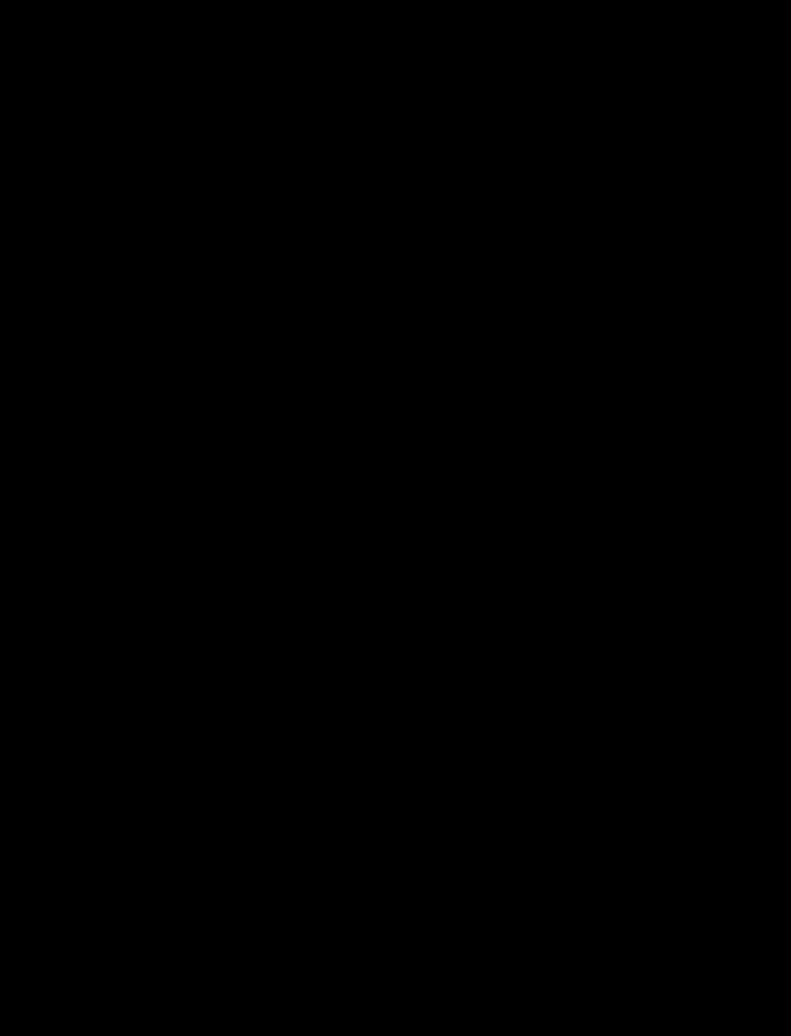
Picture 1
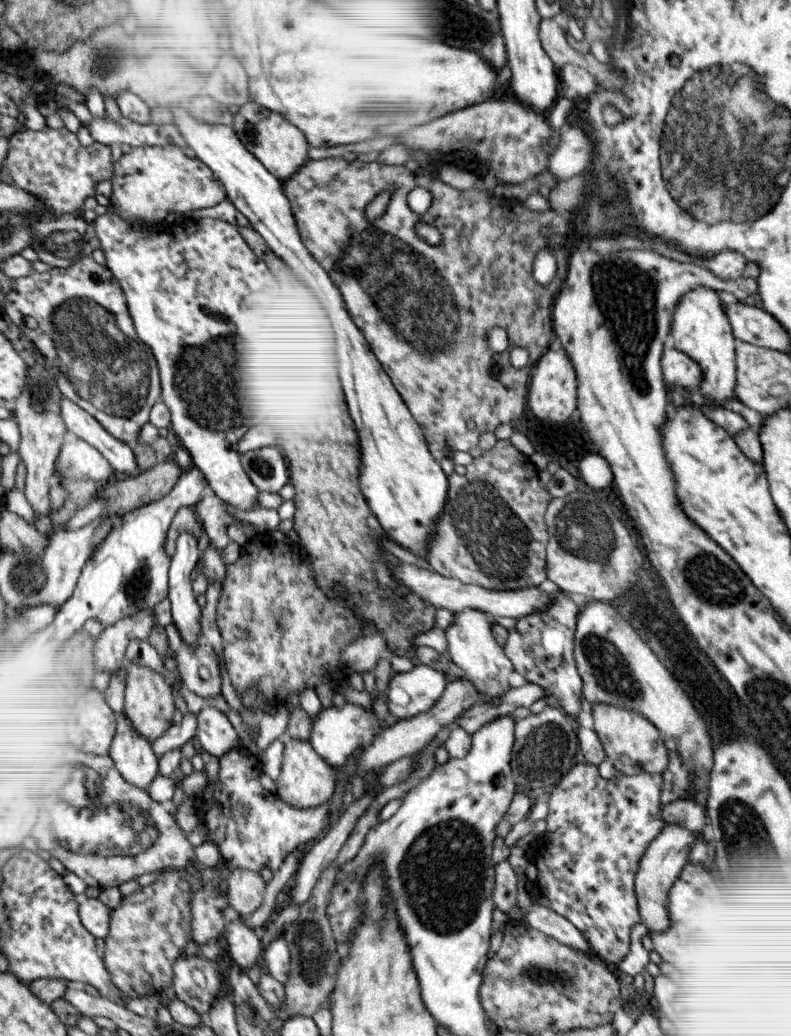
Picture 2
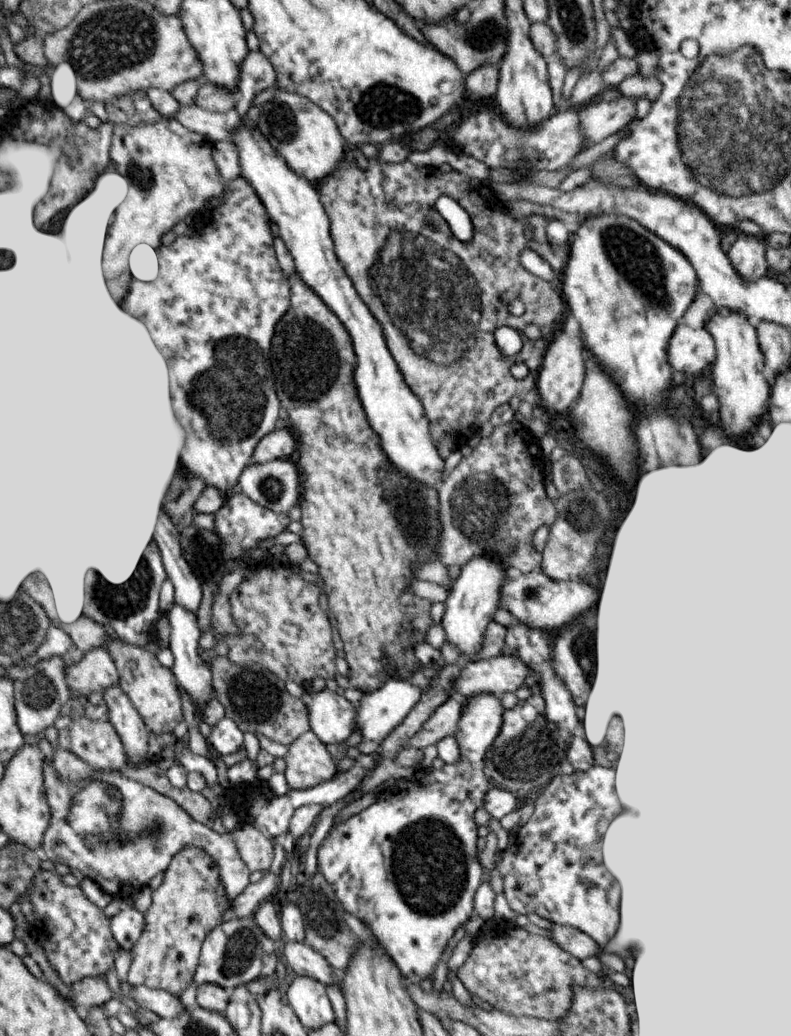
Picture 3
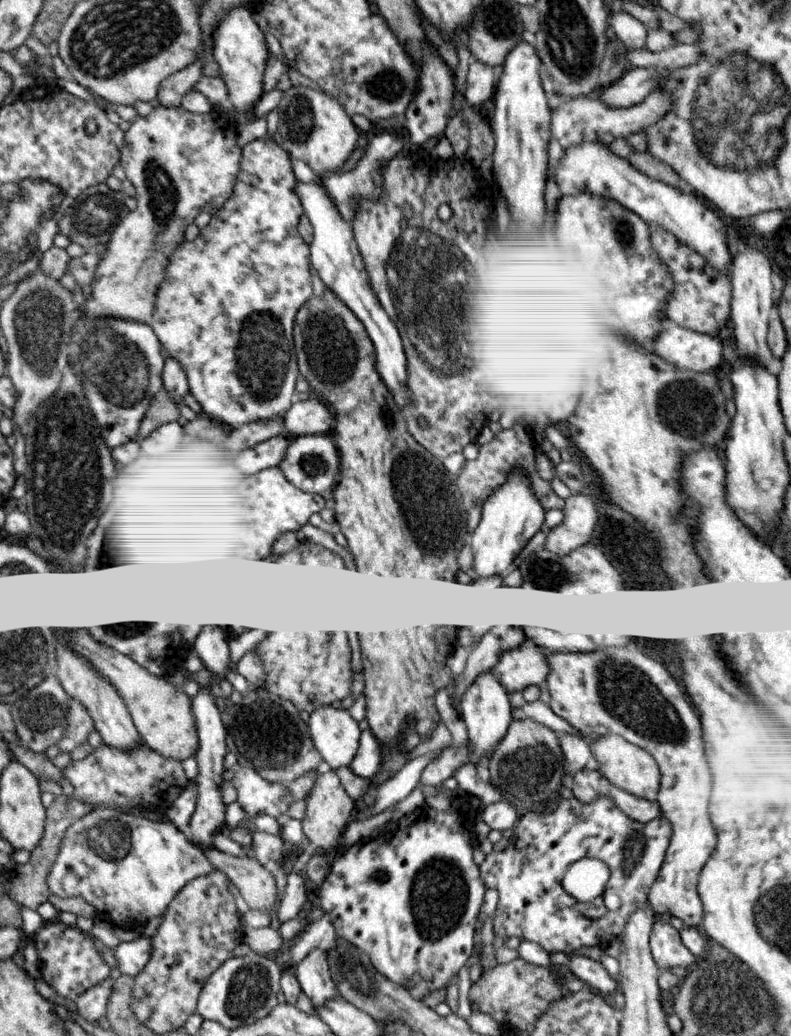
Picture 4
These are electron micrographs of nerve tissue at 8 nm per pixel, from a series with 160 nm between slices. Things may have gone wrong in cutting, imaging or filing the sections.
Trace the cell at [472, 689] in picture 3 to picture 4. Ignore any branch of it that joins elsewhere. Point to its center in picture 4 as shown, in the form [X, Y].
[526, 666]

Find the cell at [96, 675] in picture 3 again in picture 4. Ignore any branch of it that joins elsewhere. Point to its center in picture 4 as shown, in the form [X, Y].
[80, 725]

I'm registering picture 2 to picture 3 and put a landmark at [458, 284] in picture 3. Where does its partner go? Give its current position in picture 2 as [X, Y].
[453, 300]

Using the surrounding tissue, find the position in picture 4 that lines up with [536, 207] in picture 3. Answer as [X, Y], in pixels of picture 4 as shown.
[528, 195]

